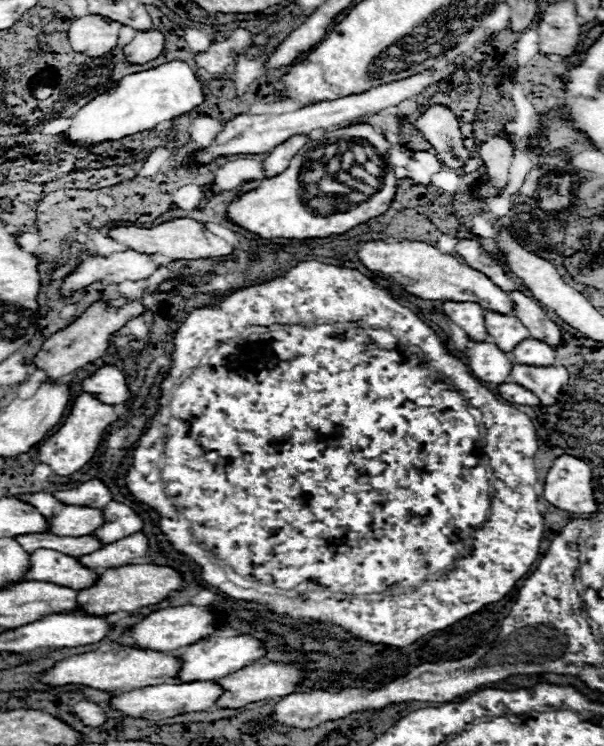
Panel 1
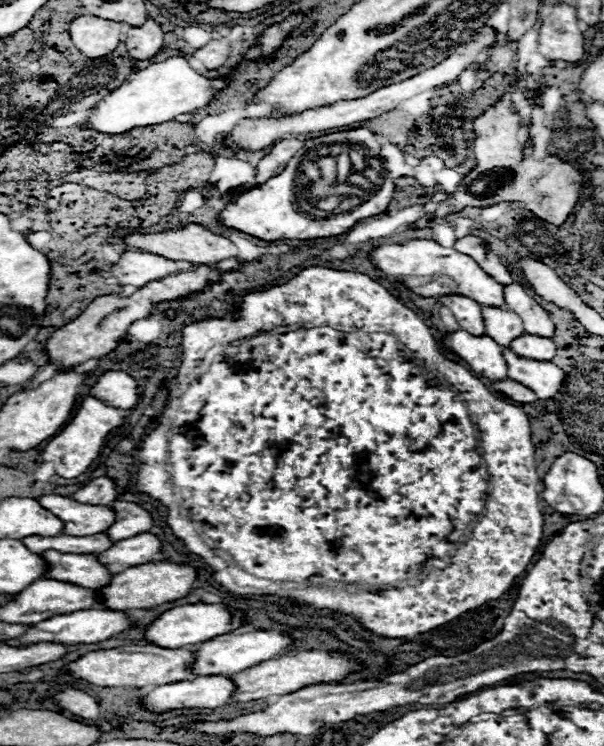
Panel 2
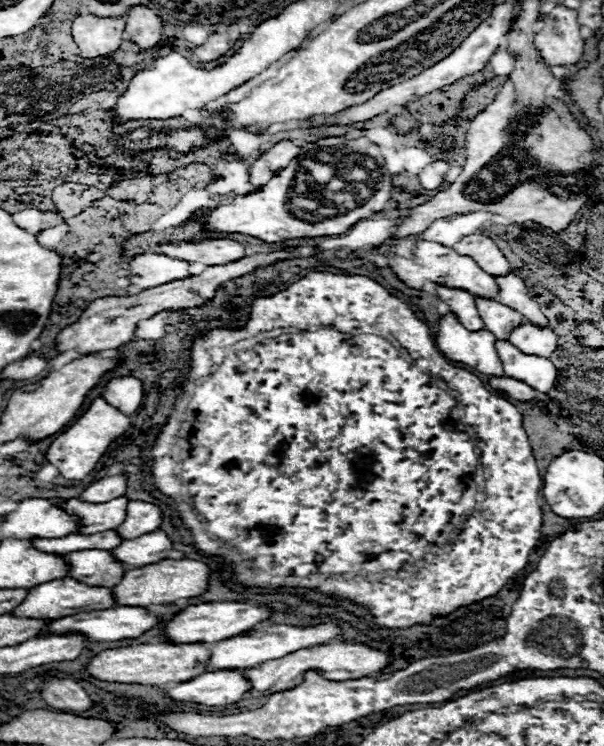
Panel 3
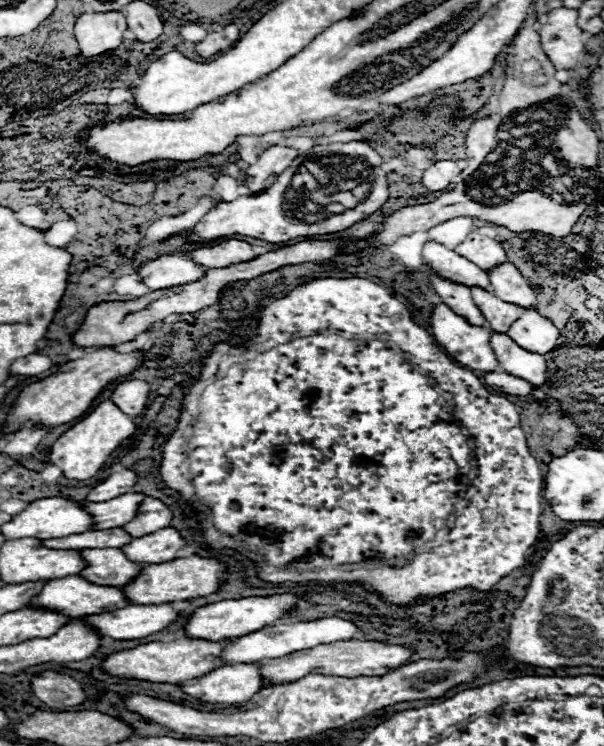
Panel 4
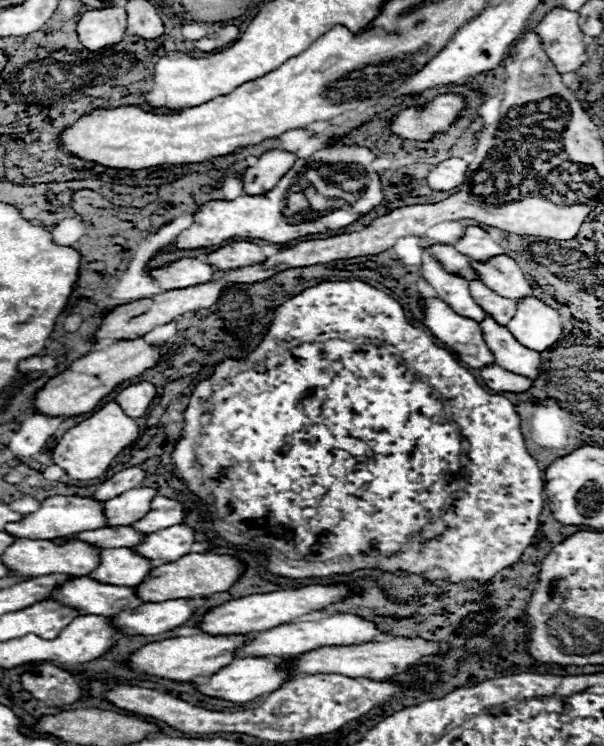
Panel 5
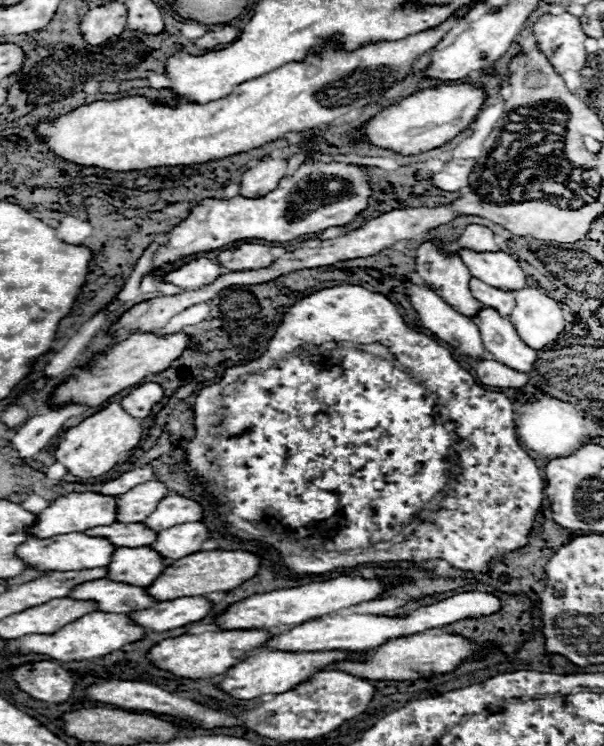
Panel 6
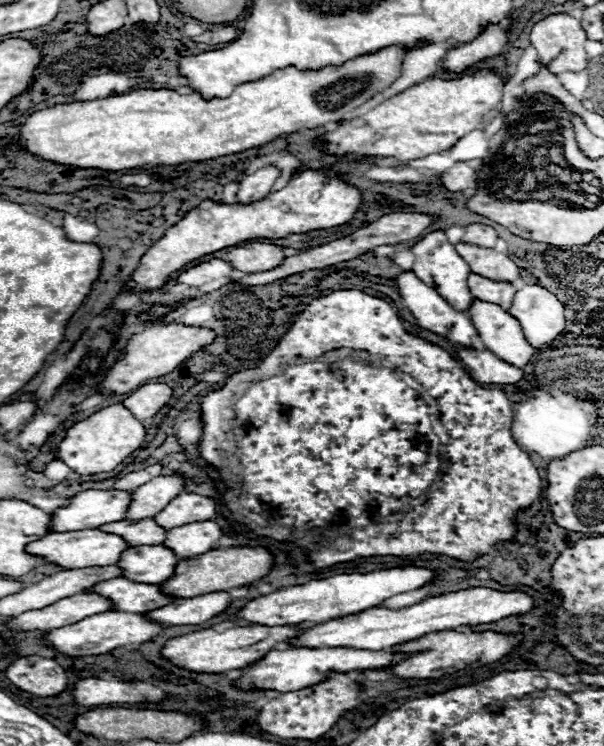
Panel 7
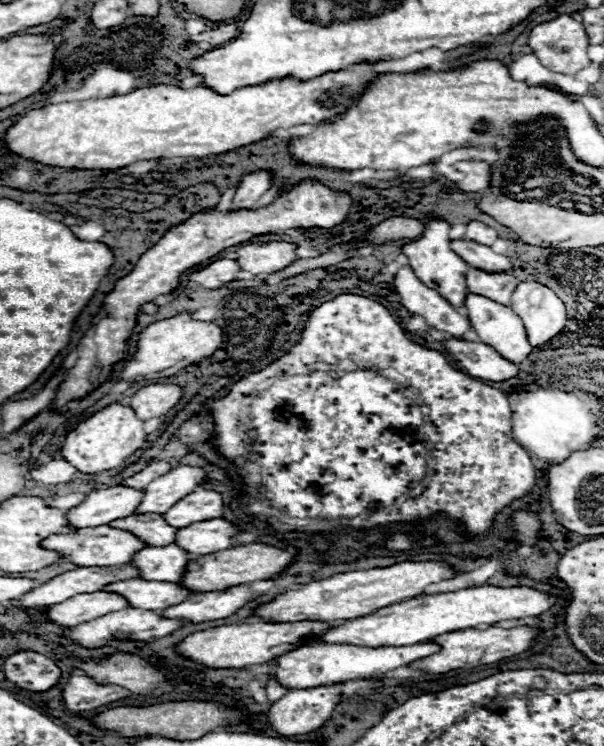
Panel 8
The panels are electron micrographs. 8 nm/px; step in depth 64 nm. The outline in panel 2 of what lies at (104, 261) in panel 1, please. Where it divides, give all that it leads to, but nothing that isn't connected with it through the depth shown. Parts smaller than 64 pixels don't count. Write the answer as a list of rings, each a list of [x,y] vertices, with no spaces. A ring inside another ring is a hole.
[[[130,250],[120,256],[120,264],[112,266],[112,276],[120,280],[120,284],[134,284],[142,288],[148,282],[162,280],[166,276],[182,272],[176,262],[158,256],[158,254],[148,254],[140,250]]]

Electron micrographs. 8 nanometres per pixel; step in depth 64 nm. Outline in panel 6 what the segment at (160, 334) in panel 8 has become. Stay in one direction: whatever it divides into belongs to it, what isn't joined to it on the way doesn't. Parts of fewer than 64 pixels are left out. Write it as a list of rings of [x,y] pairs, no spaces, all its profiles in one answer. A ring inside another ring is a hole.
[[[140,332],[132,334],[128,340],[122,340],[120,344],[112,346],[106,354],[94,356],[92,364],[84,370],[76,370],[68,382],[64,382],[54,394],[52,402],[54,404],[90,404],[98,406],[106,402],[106,398],[130,390],[138,386],[148,374],[158,374],[164,372],[172,366],[174,360],[182,356],[182,352],[188,348],[190,338],[184,332],[172,334],[168,338],[160,338],[154,332]]]

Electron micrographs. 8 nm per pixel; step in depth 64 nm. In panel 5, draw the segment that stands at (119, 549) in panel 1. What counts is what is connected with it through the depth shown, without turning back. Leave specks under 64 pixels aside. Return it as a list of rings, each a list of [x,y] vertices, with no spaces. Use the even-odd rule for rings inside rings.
[[[178,524],[154,534],[148,534],[146,542],[140,546],[134,546],[140,554],[144,554],[150,560],[164,560],[174,562],[190,552],[194,544],[194,530],[186,524]]]

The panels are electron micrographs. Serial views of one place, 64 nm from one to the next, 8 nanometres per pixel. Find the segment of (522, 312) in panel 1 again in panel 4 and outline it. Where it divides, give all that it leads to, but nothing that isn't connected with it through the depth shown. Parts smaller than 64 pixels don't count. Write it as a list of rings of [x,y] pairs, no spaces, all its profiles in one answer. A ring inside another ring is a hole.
[[[506,260],[504,264],[498,264],[496,268],[490,268],[486,272],[488,272],[488,278],[492,280],[492,292],[498,298],[522,308],[536,306],[534,290],[530,288],[526,278],[512,262]]]

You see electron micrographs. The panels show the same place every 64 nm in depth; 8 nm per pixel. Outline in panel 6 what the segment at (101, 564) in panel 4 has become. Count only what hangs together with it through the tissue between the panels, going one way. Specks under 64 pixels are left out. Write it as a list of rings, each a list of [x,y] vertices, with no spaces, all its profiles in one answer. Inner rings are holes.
[[[148,546],[118,548],[112,556],[110,580],[120,580],[132,586],[150,586],[168,566],[168,560]]]

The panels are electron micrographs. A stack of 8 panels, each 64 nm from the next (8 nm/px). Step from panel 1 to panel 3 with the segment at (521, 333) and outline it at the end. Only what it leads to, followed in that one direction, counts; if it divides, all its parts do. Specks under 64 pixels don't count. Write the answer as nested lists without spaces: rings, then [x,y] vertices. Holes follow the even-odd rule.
[[[476,298],[478,312],[486,324],[486,330],[490,330],[498,340],[506,340],[510,332],[520,324],[522,316],[514,308],[504,306],[498,300],[488,298]]]

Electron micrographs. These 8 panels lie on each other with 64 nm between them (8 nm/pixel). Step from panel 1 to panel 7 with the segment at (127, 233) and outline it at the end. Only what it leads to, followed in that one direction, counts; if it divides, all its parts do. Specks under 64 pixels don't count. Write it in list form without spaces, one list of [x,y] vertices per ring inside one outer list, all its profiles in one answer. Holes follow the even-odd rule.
[[[246,242],[228,252],[228,262],[248,274],[272,270],[284,262],[286,254],[282,246],[274,244],[260,244],[260,242]]]

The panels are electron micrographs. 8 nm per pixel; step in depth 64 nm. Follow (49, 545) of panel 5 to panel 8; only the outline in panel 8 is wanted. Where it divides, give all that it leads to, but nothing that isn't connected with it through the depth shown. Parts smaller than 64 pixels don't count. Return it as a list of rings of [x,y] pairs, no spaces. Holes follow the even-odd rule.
[[[96,526],[96,528],[82,528],[76,534],[52,536],[44,540],[44,546],[62,552],[62,558],[78,566],[122,566],[122,564],[132,564],[132,556],[140,552],[140,548],[148,548],[150,544],[146,544],[138,536],[132,536],[126,530],[118,530],[112,526]]]

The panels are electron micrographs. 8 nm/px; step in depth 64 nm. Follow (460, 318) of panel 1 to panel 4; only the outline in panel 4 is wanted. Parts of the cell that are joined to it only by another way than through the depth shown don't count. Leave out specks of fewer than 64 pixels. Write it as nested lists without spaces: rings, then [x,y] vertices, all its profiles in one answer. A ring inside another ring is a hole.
[[[428,270],[428,278],[432,282],[432,288],[440,296],[440,300],[444,304],[448,304],[458,316],[464,316],[474,326],[484,326],[486,324],[486,318],[482,316],[482,312],[474,304],[468,286],[456,284],[456,282],[450,282],[450,280],[444,280],[438,274],[434,274],[432,270]]]

